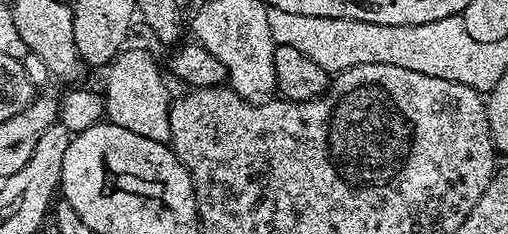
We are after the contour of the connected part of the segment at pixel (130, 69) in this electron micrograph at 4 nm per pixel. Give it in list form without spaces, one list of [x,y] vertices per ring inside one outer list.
[[[123,49],[105,67],[105,121],[120,128],[128,128],[128,132],[136,132],[136,136],[144,136],[147,140],[169,143],[172,93],[166,87],[153,56],[146,50],[130,49]]]

